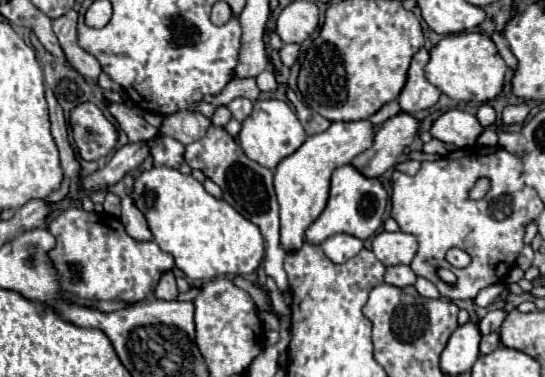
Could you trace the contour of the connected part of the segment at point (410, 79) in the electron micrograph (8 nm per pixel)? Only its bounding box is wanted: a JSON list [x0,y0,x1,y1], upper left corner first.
[397,48,441,114]

